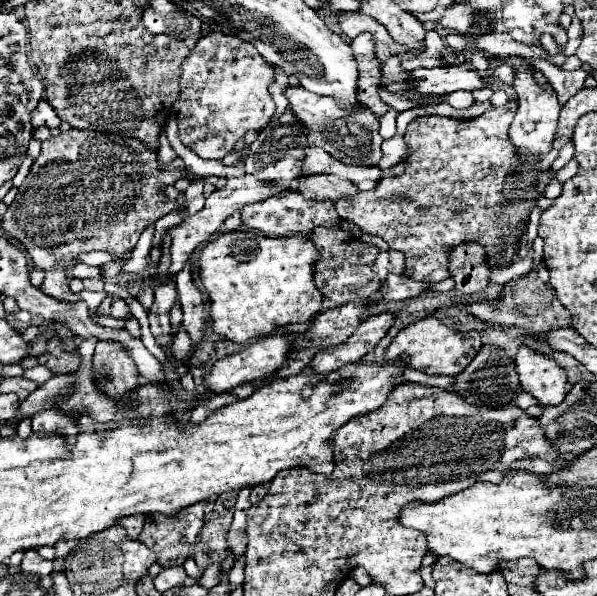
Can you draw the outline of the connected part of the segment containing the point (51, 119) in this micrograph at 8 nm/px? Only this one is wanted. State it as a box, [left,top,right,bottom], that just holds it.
[31,99,61,127]

